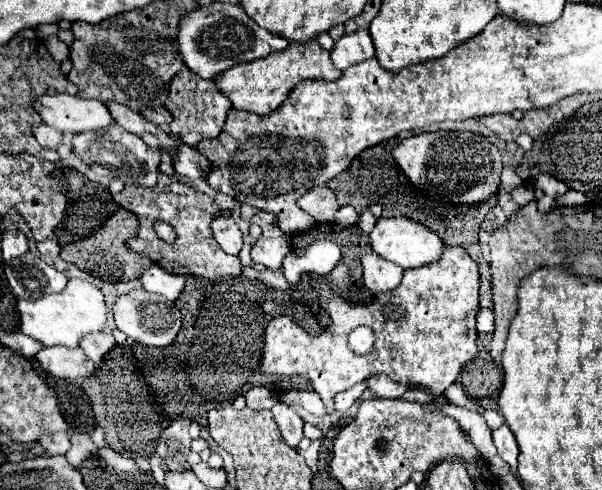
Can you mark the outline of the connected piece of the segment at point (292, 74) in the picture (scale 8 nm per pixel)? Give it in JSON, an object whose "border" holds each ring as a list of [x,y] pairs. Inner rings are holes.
{"border":[[[308,40],[306,44],[290,44],[288,48],[274,52],[266,58],[232,66],[228,68],[228,72],[220,72],[214,84],[224,96],[228,96],[234,110],[246,110],[264,116],[276,110],[300,80],[336,80],[340,78],[340,74],[342,72],[334,68],[330,54],[320,48],[316,40]]]}

